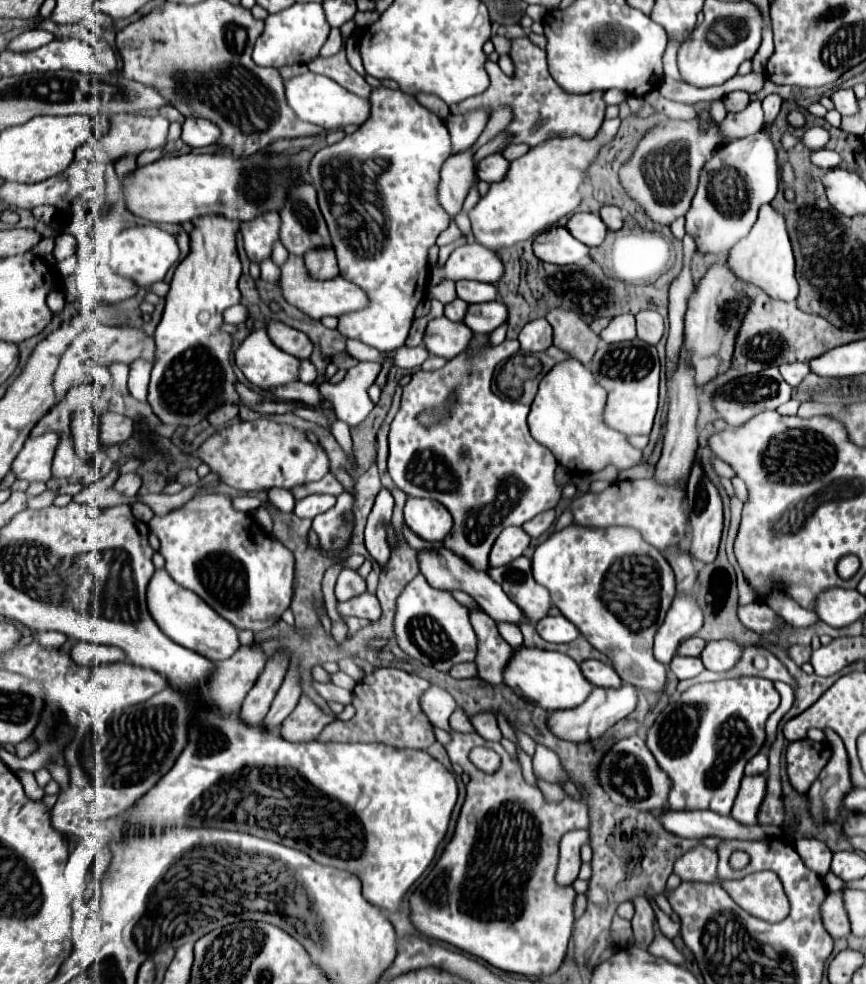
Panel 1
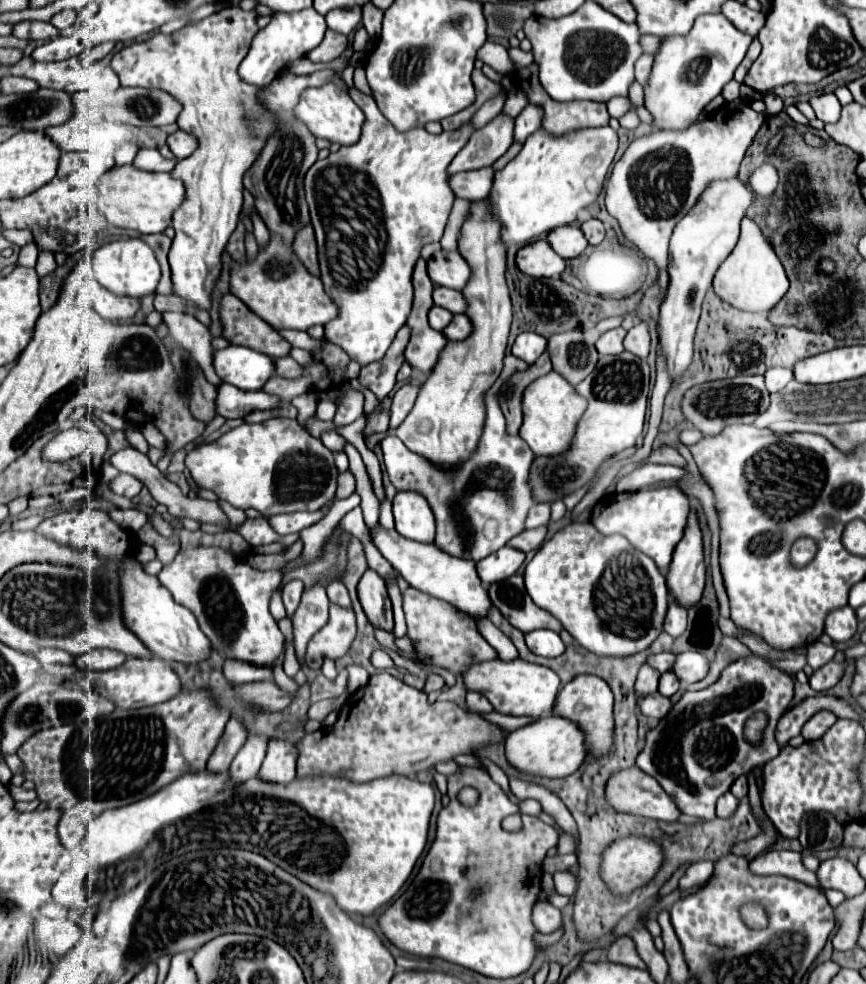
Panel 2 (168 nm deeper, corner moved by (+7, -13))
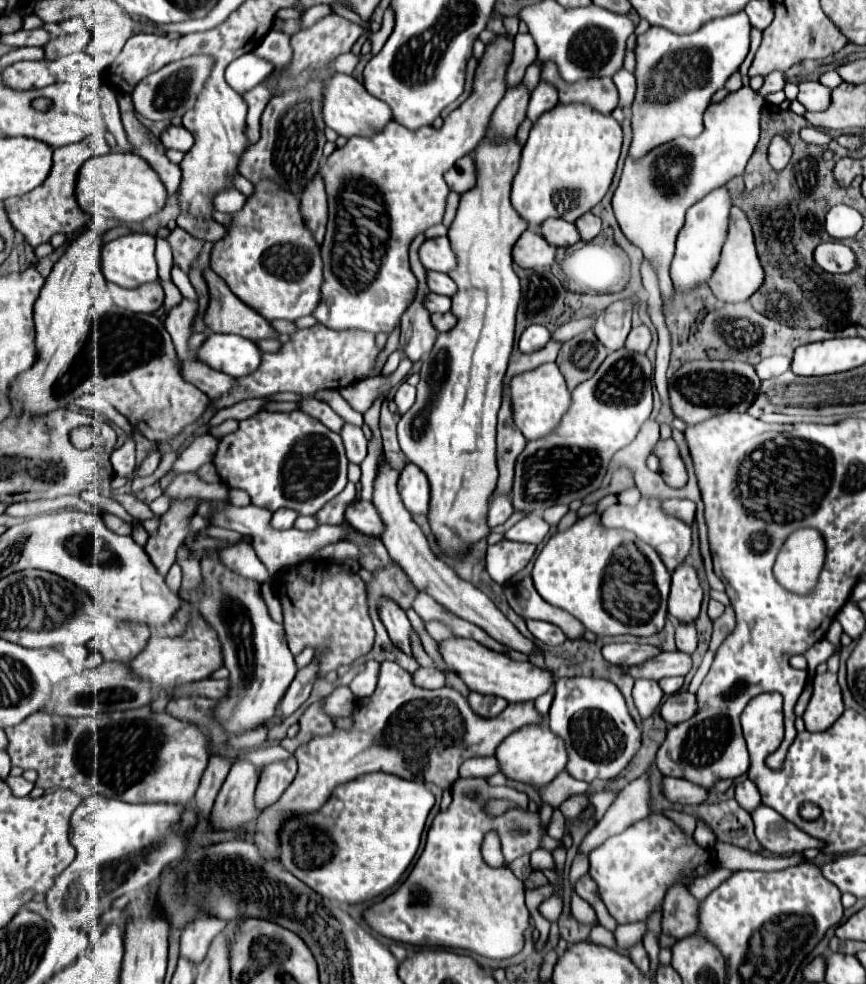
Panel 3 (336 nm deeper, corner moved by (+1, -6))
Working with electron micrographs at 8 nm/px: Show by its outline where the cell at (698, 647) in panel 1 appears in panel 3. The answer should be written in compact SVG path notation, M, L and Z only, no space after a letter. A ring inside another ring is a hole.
M610 643L602 647L604 659L622 667L638 667L660 653L662 651L654 645L638 645L638 643Z

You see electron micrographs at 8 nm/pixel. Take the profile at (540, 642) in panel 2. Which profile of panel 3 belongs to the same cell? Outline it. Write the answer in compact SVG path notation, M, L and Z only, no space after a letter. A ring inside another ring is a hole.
M528 619L526 625L528 625L528 631L530 631L538 641L546 643L548 647L558 647L558 645L562 645L562 643L566 641L566 635L562 633L562 629L556 627L556 625L552 625L552 623Z

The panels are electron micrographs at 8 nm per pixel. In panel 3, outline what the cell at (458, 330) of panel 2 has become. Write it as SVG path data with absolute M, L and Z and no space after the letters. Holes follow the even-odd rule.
M444 313L444 315L432 315L432 325L438 329L438 331L450 331L454 325L458 323L456 315L454 313Z

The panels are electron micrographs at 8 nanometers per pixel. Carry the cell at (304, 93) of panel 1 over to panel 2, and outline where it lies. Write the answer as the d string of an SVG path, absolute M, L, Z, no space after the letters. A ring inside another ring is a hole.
M328 82L320 88L304 90L300 96L300 102L294 110L294 116L300 118L316 138L326 138L326 140L338 142L342 146L354 144L360 138L360 130L366 120L364 112L354 104L354 100L348 96L348 92L342 90L334 82Z

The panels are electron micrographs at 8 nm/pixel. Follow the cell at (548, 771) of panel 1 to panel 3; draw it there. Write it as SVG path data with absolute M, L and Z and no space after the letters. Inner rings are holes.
M648 815L620 835L612 835L600 847L592 849L588 859L588 873L598 883L600 897L618 923L644 921L650 911L662 905L666 889L684 879L684 873L684 883L690 883L714 867L710 851L700 849L692 837L686 837L680 827L664 815Z

